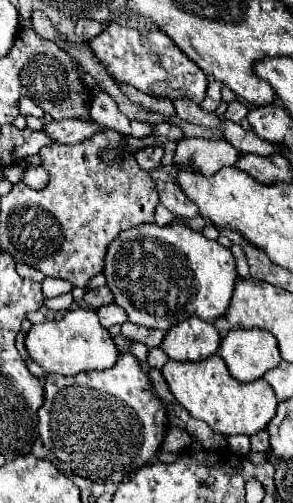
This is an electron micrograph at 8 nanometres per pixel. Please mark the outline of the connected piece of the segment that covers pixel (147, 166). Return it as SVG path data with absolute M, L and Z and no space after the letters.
M149 146L149 148L143 148L143 150L135 152L135 160L141 166L141 170L145 170L145 172L151 172L151 170L159 168L161 156L163 156L161 146Z

